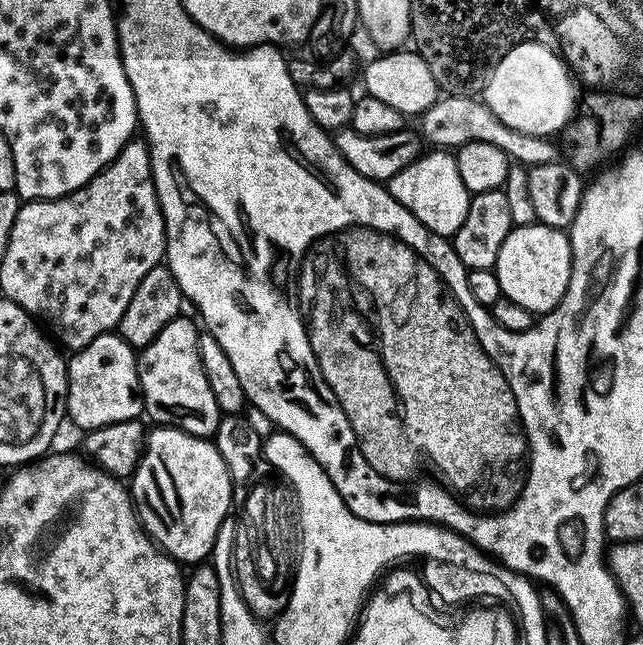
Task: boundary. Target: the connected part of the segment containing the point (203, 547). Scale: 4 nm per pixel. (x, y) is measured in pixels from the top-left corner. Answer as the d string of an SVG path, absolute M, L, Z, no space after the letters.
M181 428L153 429L147 433L141 460L130 477L130 495L140 523L173 560L207 561L232 504L234 485L226 462L211 439L191 436Z

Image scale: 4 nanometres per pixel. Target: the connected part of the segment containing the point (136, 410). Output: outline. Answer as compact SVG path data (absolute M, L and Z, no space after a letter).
M119 334L94 338L90 346L79 349L68 365L68 406L70 420L83 430L134 420L141 415L140 369L138 356Z

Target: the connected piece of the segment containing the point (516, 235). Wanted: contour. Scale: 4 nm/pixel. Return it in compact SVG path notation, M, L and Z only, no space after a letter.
M539 222L513 227L506 242L502 242L494 271L501 293L507 299L518 302L518 306L533 314L552 311L566 294L572 273L572 247L568 244L568 232Z

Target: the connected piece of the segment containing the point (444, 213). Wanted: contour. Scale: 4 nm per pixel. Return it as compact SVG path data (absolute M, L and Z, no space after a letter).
M448 150L432 151L394 174L386 187L393 198L402 202L402 206L418 218L418 222L426 225L431 232L451 238L456 235L458 226L462 226L462 218L466 218L470 193L462 182L462 174L458 174L455 155Z

